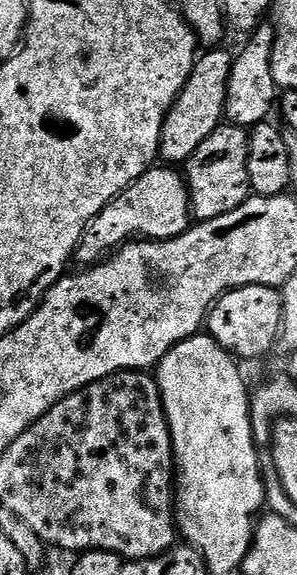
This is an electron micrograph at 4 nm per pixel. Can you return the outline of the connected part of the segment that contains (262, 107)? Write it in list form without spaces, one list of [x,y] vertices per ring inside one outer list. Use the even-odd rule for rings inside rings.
[[[261,22],[258,27],[251,32],[252,40],[241,49],[240,55],[235,56],[232,64],[232,72],[230,73],[230,85],[226,89],[226,105],[224,106],[224,114],[229,124],[245,129],[257,127],[258,124],[265,122],[269,118],[268,115],[278,103],[278,88],[274,81],[274,73],[272,72],[272,47],[276,44],[276,29],[271,22]]]

